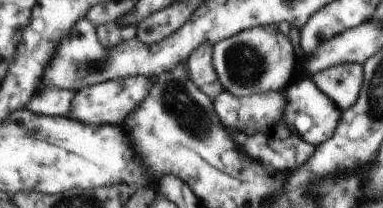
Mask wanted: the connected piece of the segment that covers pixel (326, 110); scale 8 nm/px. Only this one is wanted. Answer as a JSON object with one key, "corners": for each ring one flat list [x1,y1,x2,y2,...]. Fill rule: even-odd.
{"corners":[[300,74,283,94,286,105,283,116,277,121,278,124,286,124,288,129,294,130,304,141,315,147,332,137,334,130,337,129,337,123,340,122,342,111,329,96,322,93,310,77]]}

